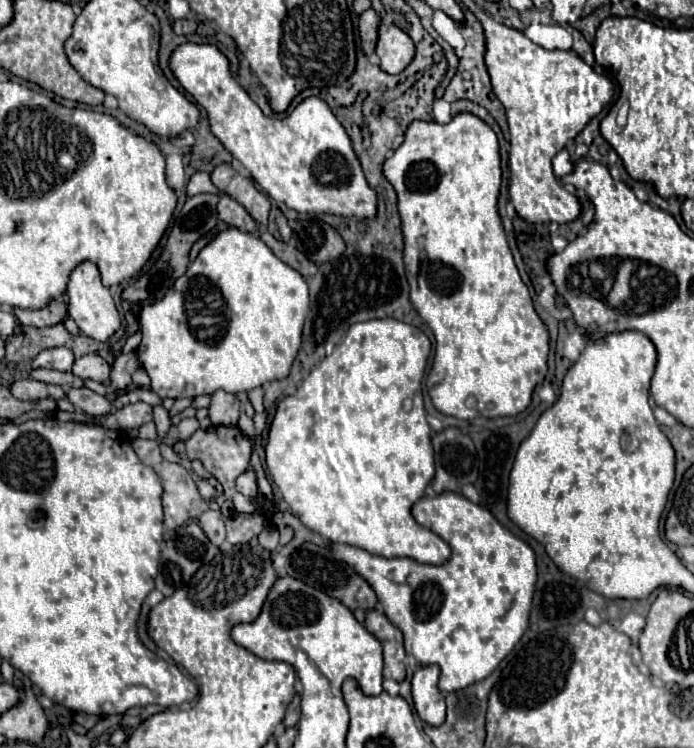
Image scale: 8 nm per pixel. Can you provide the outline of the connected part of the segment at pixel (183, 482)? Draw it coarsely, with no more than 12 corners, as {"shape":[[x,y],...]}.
{"shape":[[155,440],[133,450],[163,480],[165,528],[175,530],[209,508],[193,474],[165,460]]}

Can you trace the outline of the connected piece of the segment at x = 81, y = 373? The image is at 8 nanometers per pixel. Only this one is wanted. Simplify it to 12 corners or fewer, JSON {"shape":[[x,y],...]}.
{"shape":[[87,354],[73,364],[83,380],[107,384],[111,366],[99,354]]}

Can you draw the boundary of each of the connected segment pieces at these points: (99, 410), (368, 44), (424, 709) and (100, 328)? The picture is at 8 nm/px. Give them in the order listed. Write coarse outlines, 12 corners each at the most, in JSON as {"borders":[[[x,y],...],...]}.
{"borders":[[[71,388],[67,398],[89,416],[113,410],[105,396],[89,388]],[[373,8],[359,16],[363,52],[371,56],[377,44],[379,16]],[[439,668],[413,676],[413,702],[431,726],[445,722],[445,696],[437,688]],[[93,262],[71,272],[69,314],[107,342],[121,316]]]}

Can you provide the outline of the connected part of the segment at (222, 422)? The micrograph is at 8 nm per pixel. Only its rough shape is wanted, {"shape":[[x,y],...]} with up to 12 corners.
{"shape":[[217,390],[211,396],[213,426],[237,426],[239,400]]}

